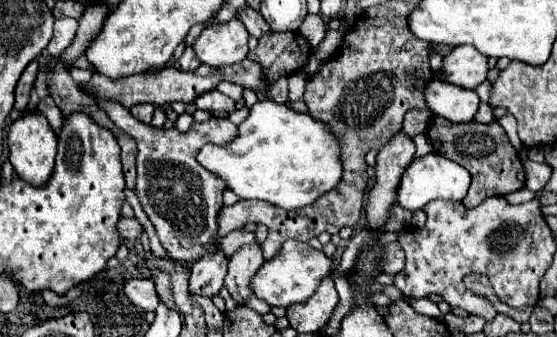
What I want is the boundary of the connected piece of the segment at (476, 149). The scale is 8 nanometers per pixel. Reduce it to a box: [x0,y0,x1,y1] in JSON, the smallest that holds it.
[427,117,525,207]

